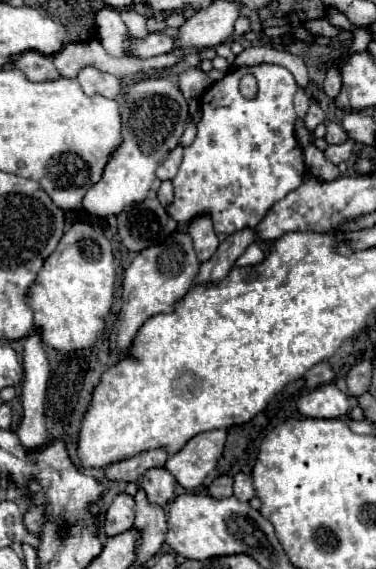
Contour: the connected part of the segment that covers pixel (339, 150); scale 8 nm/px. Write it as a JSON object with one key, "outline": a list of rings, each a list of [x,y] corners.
{"outline":[[[347,139],[347,141],[341,143],[341,145],[329,145],[329,147],[323,151],[323,153],[325,153],[325,159],[331,161],[333,165],[339,165],[341,161],[347,161],[347,157],[349,157],[351,151],[353,151],[353,145],[355,145],[353,139]]]}

